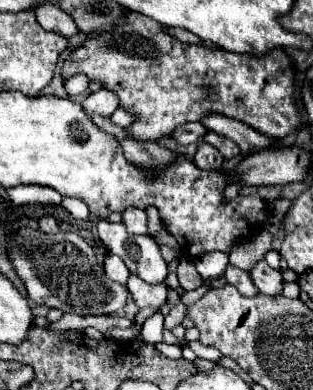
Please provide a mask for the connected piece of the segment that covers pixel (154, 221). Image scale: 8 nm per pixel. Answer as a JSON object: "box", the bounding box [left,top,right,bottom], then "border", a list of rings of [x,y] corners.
{"box":[144,206,164,236],"border":[[[146,206],[144,212],[148,214],[148,234],[150,234],[150,236],[156,234],[156,232],[160,232],[160,230],[164,230],[162,220],[160,220],[160,216],[158,216],[158,210],[156,210],[154,206]]]}

